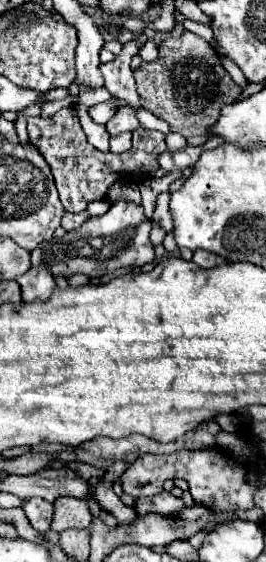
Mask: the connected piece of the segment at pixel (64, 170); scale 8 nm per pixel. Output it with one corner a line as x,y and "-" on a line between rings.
63,108
51,118
29,118
27,130
29,130
29,140
39,148
39,152
45,156
45,160
51,166
65,212
81,212
87,208
89,202
103,200
113,182
133,176
135,170
151,172
159,168
157,156
163,150
167,150
163,140
165,136
161,132
139,126
133,130
133,146
129,152
103,154
87,142
87,136
79,124
75,108

